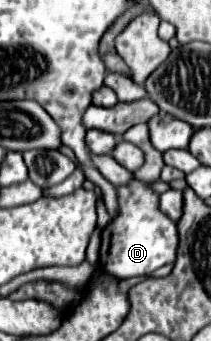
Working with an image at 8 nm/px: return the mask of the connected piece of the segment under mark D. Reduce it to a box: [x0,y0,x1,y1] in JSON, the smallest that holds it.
[100,181,178,279]

